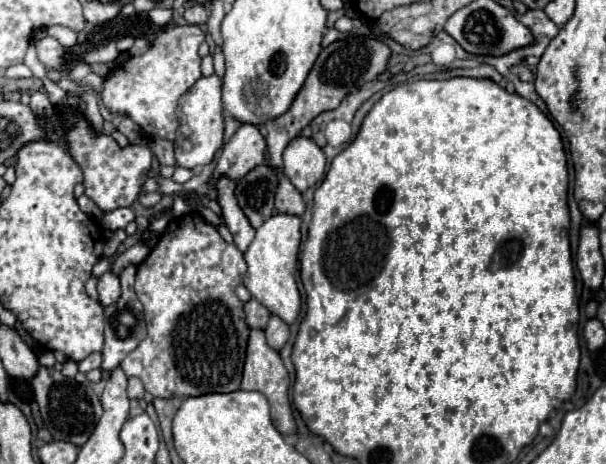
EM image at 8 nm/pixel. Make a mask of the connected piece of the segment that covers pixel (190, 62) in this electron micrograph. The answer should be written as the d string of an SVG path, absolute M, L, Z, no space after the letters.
M197 25L173 27L157 35L151 49L139 57L127 57L103 83L101 101L117 115L129 117L141 127L143 137L161 137L175 141L179 127L177 101L179 97L201 77L199 45L205 41L205 33Z

